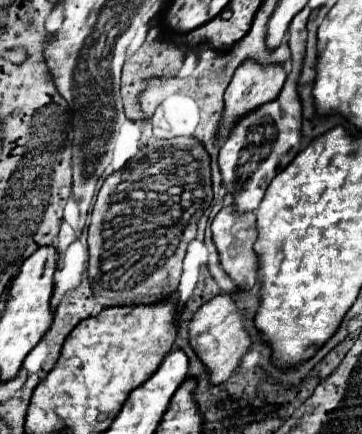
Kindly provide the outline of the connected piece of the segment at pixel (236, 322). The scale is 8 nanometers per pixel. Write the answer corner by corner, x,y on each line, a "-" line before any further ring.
220,294
216,298
208,300
192,316
190,326
188,326
188,342
194,348
196,356
202,360
202,364
206,366
206,370
210,374
210,386
218,386
218,384
226,382
234,374
236,366
240,364
240,358
248,352
250,336
244,330
242,322
244,322
242,310
236,308
232,296
228,296
228,294

